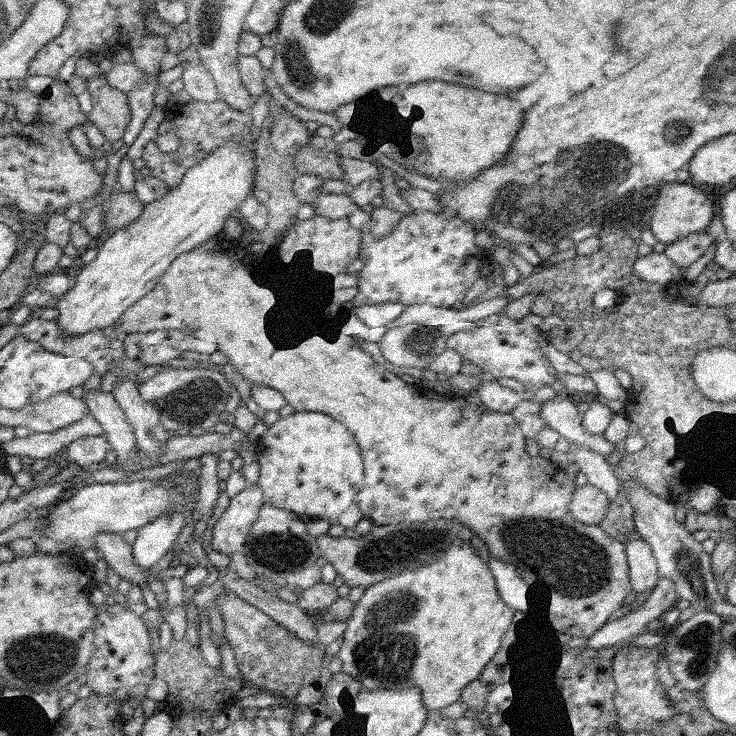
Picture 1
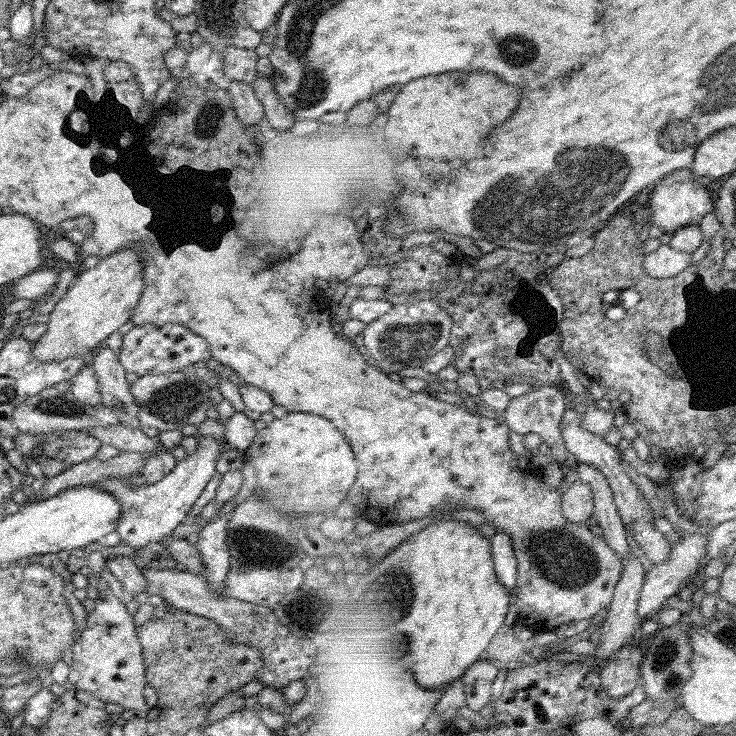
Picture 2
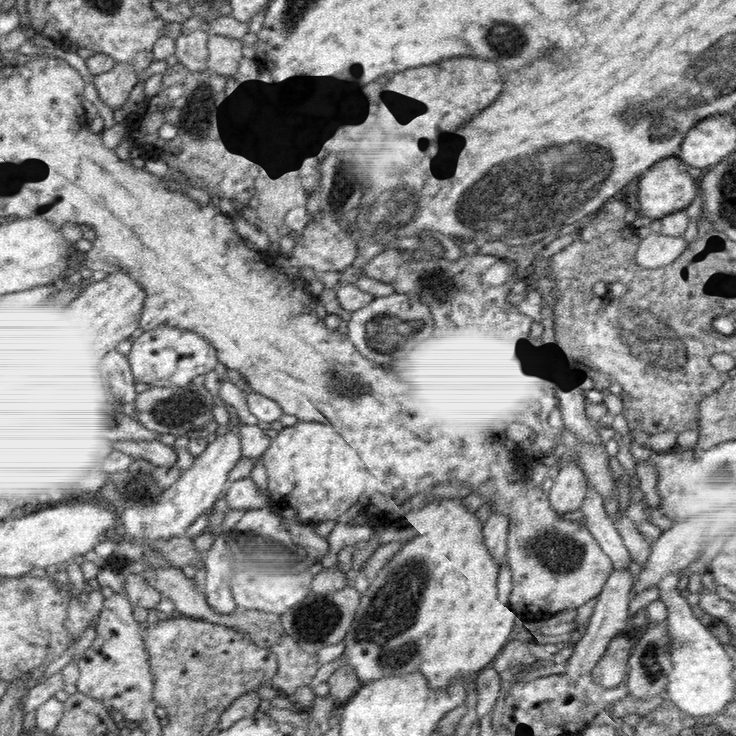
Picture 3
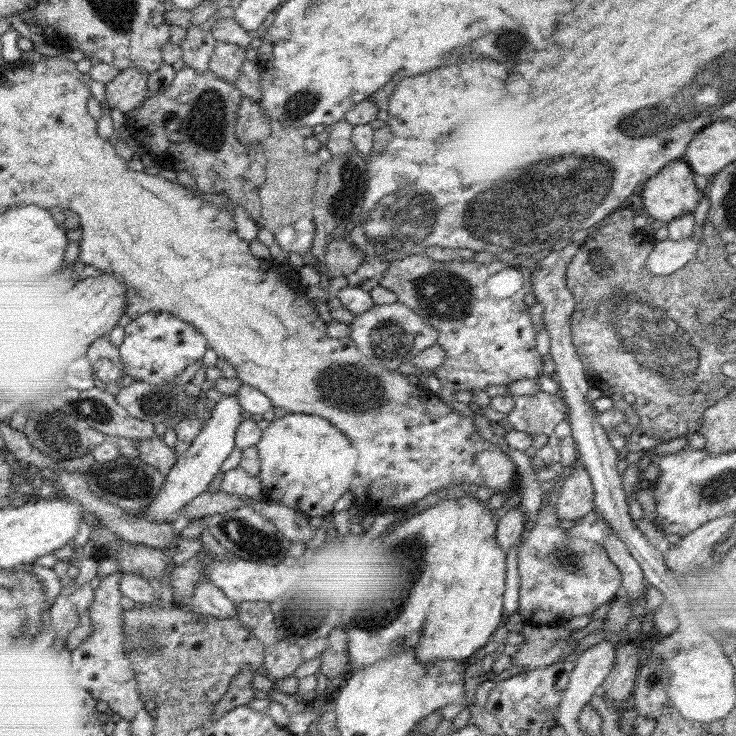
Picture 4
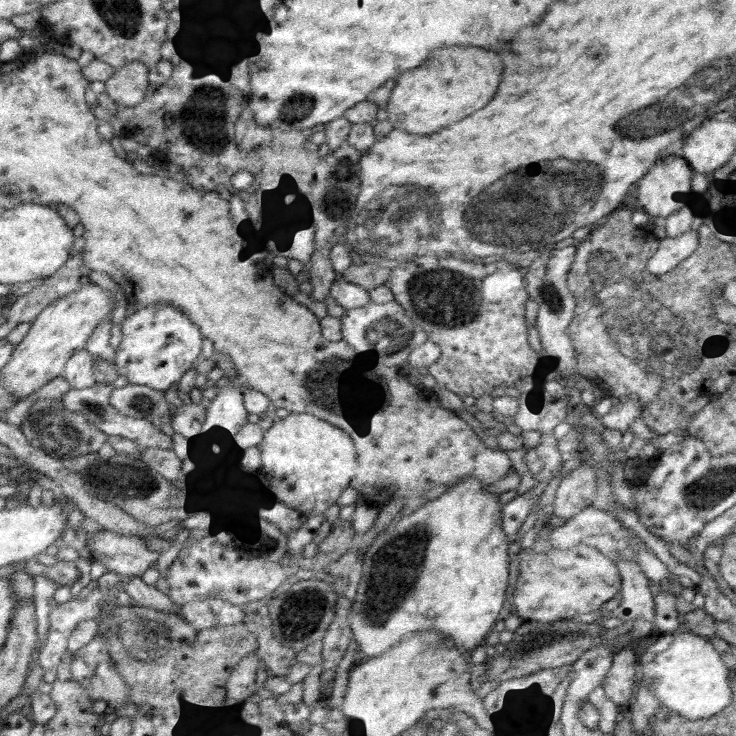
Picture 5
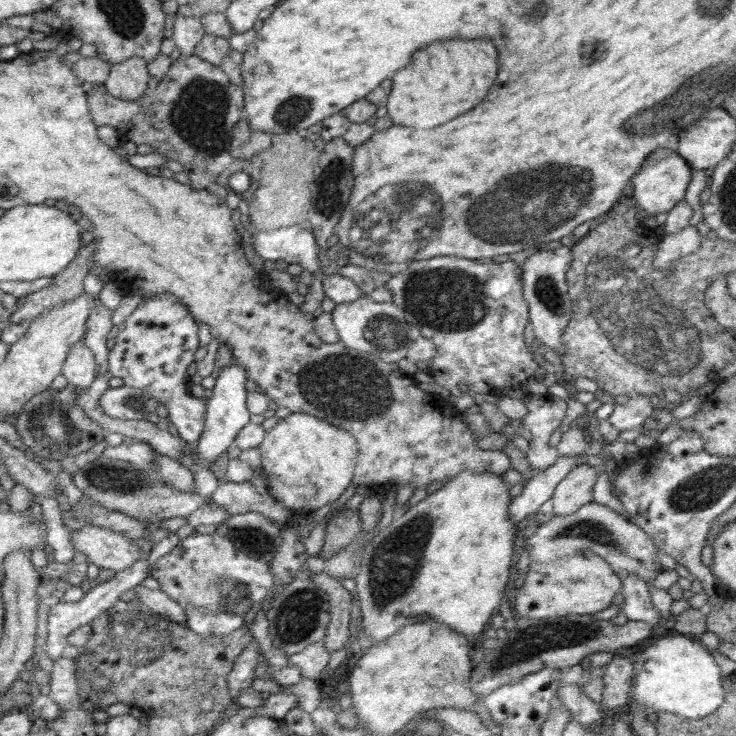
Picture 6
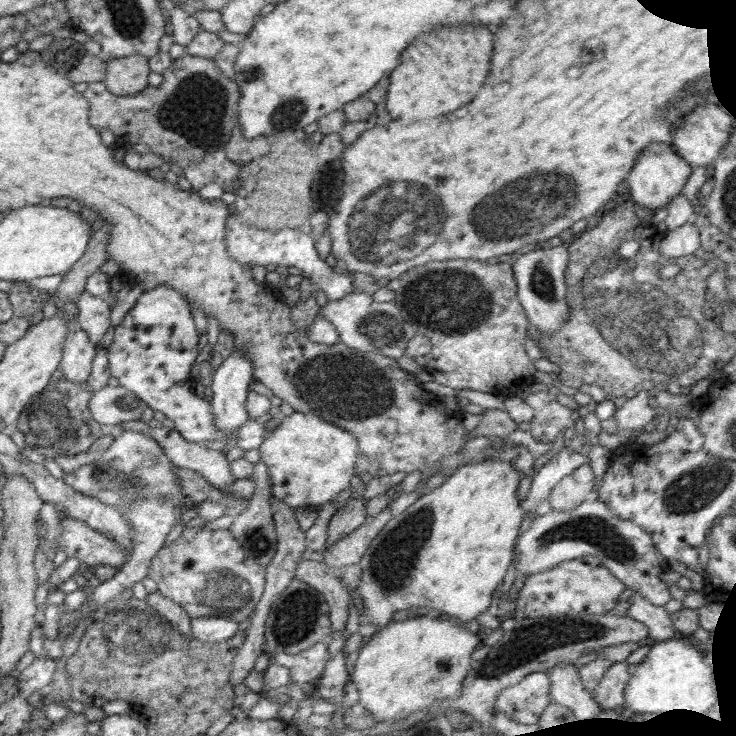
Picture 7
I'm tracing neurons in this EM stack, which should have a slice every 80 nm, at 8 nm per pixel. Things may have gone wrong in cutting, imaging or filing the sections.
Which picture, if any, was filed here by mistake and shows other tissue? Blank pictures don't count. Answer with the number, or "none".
none

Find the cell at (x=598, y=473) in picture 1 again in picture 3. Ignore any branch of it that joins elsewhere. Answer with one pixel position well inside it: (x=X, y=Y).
(x=599, y=523)

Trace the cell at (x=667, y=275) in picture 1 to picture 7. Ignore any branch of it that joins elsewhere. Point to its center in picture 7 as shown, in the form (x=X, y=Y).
(x=684, y=241)

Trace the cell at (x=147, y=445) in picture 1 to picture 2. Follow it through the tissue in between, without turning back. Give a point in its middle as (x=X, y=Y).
(x=115, y=391)

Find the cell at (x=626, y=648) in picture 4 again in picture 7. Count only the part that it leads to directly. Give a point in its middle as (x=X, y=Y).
(x=611, y=693)

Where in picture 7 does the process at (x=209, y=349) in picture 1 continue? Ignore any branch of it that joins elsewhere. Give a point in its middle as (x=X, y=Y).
(x=152, y=354)

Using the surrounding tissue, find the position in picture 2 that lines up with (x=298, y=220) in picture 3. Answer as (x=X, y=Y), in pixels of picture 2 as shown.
(x=307, y=229)

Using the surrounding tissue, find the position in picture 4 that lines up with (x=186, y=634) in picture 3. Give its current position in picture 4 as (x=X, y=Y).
(x=177, y=625)

